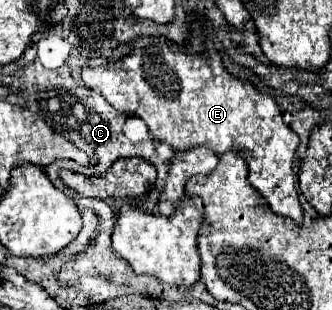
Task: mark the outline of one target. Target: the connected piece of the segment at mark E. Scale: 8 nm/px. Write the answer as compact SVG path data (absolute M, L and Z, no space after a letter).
M151 44L143 50L131 50L129 56L121 60L111 60L101 68L83 68L83 82L89 88L95 88L103 94L103 98L117 108L119 112L133 112L149 126L149 132L167 142L173 150L187 150L191 146L207 144L215 154L223 154L225 150L237 148L248 151L244 155L249 168L248 181L263 194L269 202L271 210L281 216L289 216L297 224L303 224L303 210L297 194L297 178L293 172L293 160L299 146L299 136L285 126L281 110L275 98L267 92L259 92L251 82L243 82L231 76L223 68L223 60L217 48L211 48L207 54L187 54L181 50L173 50L167 44Z

